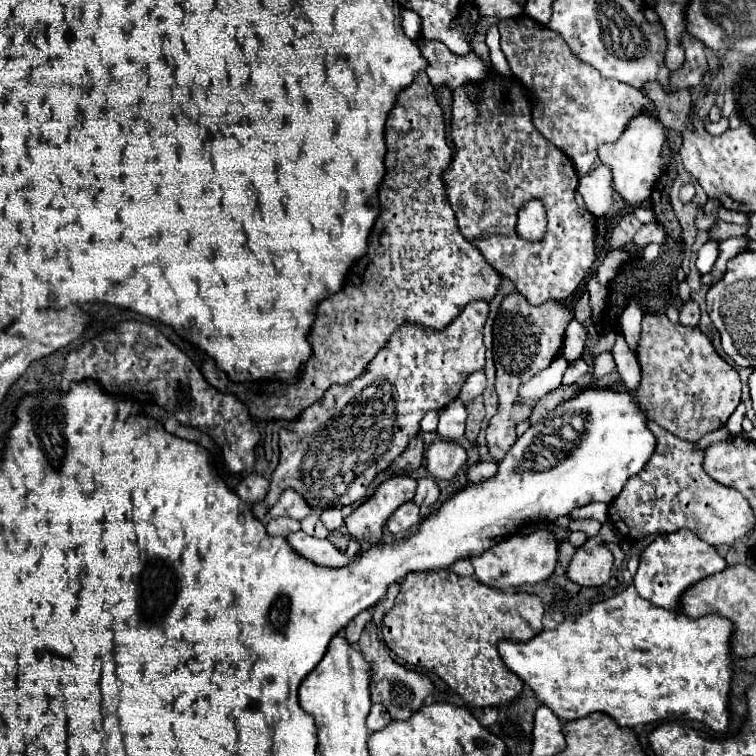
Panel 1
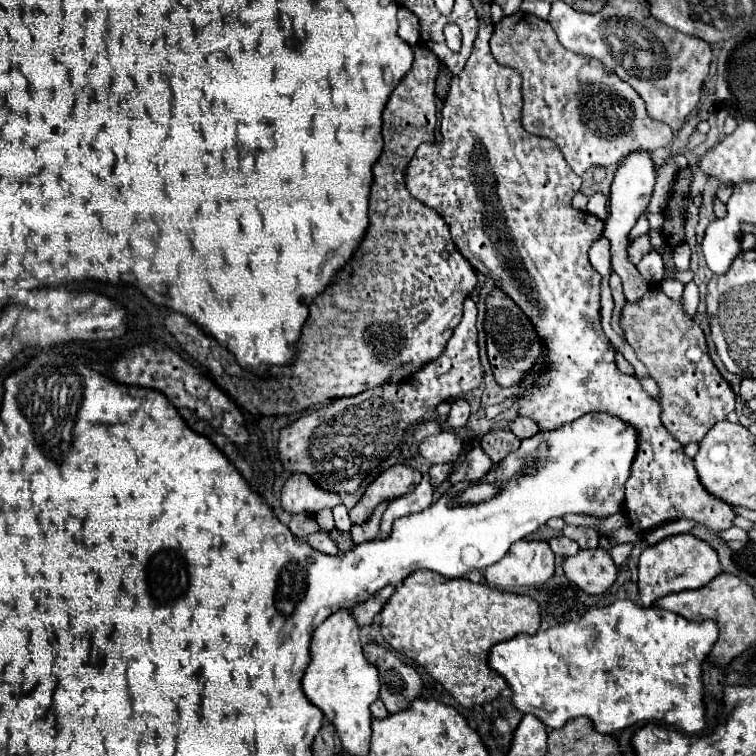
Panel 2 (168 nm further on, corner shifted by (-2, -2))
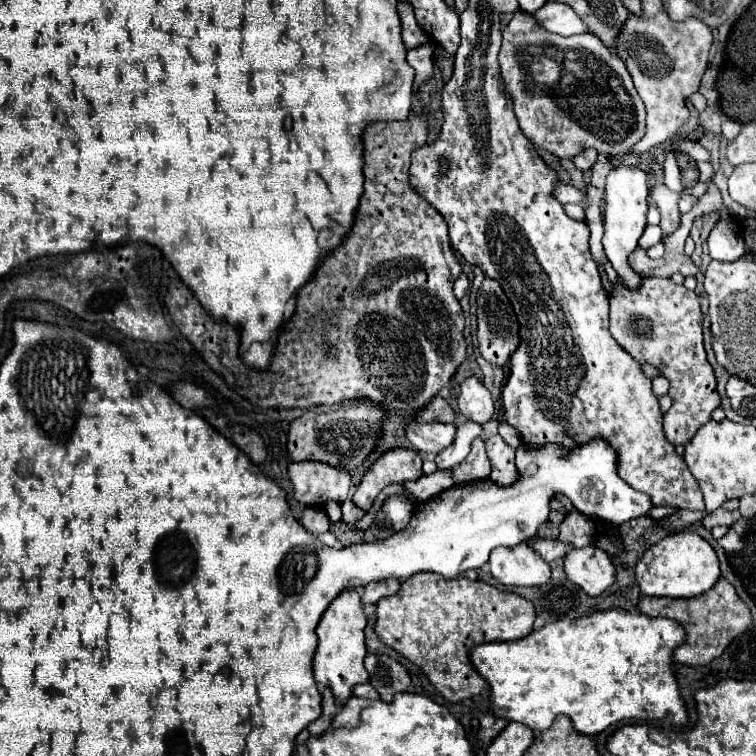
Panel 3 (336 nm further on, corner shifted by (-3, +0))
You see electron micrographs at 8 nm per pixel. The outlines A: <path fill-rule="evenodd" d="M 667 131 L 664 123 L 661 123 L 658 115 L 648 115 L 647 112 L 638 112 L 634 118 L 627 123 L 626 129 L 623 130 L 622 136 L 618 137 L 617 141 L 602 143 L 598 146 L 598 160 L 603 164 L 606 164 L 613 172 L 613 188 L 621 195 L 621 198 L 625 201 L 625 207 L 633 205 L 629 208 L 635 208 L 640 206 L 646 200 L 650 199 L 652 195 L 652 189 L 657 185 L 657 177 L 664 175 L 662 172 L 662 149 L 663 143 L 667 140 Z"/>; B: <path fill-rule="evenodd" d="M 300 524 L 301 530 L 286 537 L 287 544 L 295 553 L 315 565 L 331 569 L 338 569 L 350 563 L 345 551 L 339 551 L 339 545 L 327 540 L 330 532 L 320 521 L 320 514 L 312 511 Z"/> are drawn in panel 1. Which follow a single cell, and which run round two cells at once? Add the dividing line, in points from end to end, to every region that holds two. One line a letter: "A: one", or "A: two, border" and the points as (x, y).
A: one
B: two, border (299, 530), (317, 538), (326, 538)

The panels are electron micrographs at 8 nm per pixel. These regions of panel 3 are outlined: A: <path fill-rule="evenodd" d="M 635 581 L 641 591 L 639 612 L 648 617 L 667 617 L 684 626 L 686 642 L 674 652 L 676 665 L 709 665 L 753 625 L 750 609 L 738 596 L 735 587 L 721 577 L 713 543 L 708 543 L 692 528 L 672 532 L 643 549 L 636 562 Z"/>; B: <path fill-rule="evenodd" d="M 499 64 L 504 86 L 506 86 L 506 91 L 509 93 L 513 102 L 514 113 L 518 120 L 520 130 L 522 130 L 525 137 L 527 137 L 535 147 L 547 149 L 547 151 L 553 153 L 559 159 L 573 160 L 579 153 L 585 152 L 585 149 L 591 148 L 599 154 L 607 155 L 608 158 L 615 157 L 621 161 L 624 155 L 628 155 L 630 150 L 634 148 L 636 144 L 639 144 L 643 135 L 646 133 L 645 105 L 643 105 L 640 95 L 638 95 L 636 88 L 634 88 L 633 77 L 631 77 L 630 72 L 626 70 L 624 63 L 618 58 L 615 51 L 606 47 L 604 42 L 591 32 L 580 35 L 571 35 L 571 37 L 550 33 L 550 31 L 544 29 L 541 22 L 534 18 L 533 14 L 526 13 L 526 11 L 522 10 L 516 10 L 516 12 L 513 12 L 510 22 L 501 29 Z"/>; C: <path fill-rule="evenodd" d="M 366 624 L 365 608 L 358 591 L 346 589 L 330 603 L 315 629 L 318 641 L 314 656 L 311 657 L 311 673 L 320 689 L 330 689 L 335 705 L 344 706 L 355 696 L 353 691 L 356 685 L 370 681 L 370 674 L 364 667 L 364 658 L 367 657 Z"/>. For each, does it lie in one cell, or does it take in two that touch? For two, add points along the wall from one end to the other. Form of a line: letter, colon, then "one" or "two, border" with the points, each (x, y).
A: two, border (720, 576), (710, 588), (695, 596), (687, 598), (663, 595), (641, 596)
B: one
C: one

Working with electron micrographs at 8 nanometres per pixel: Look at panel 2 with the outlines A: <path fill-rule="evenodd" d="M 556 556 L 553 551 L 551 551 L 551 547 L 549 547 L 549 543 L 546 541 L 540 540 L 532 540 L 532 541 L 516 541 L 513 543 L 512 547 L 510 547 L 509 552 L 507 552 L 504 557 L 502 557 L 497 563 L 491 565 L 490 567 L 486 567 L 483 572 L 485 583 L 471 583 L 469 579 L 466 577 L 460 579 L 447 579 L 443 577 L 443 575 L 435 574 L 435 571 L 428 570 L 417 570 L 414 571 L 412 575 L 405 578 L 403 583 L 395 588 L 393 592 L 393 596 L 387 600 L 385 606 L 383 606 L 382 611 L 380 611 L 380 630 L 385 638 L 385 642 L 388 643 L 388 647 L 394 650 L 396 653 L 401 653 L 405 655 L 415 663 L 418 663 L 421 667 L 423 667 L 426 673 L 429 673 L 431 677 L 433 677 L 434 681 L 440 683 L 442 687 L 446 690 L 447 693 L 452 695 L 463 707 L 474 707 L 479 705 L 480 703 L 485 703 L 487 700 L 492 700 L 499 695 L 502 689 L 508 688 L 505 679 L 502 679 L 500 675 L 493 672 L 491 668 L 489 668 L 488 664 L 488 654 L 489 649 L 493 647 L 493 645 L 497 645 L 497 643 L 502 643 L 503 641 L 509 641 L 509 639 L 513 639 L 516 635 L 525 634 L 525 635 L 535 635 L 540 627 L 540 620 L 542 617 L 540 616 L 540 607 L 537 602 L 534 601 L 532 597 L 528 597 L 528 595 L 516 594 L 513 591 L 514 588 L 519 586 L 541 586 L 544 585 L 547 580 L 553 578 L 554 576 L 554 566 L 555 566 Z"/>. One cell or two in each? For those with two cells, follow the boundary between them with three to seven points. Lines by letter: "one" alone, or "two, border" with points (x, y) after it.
A: two, border (485, 583), (493, 587), (512, 591)

